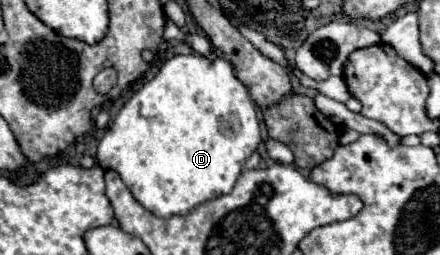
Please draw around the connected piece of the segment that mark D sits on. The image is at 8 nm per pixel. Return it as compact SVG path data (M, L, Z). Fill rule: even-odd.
M202 54L174 56L160 72L146 82L124 104L98 144L98 164L116 170L134 198L160 218L188 214L194 206L230 192L240 176L246 158L262 142L256 106L244 84L234 76L232 64L224 58L210 60Z

